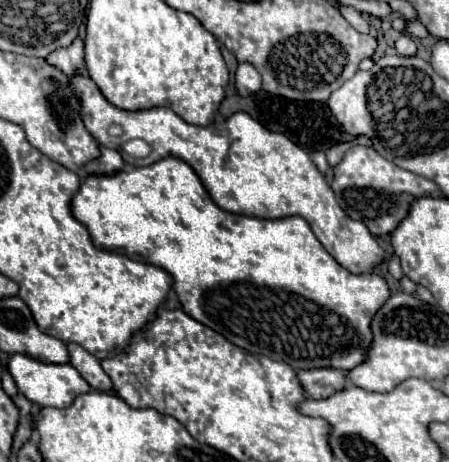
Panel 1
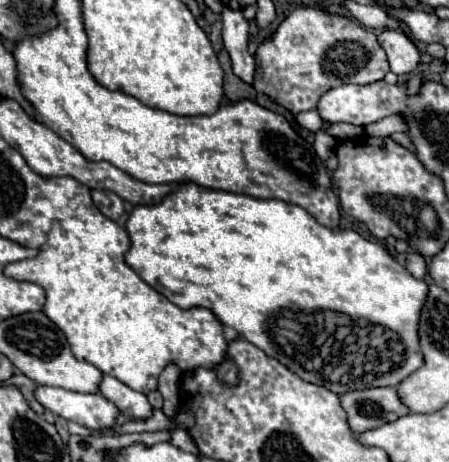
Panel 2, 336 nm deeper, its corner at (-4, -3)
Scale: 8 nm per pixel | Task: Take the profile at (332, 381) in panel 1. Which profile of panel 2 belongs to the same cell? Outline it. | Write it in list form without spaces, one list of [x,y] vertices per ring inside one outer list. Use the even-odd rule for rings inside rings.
[[[372,387],[362,391],[348,391],[340,397],[340,403],[348,415],[348,425],[354,433],[380,427],[408,413],[408,409],[398,399],[398,393],[394,387]]]

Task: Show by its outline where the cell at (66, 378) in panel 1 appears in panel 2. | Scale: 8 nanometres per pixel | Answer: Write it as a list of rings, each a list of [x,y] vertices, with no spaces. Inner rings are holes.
[[[38,385],[34,397],[44,409],[52,411],[54,415],[60,415],[68,421],[76,421],[78,425],[90,429],[112,427],[116,423],[116,405],[100,393],[78,393],[60,387]]]

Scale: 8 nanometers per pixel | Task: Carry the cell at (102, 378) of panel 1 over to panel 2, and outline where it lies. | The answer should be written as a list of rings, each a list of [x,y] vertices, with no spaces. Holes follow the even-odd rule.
[[[106,373],[102,375],[100,393],[108,401],[112,401],[120,409],[120,413],[124,413],[128,419],[146,419],[152,413],[152,405],[148,403],[144,393],[130,389],[128,385],[124,385],[112,375]]]

